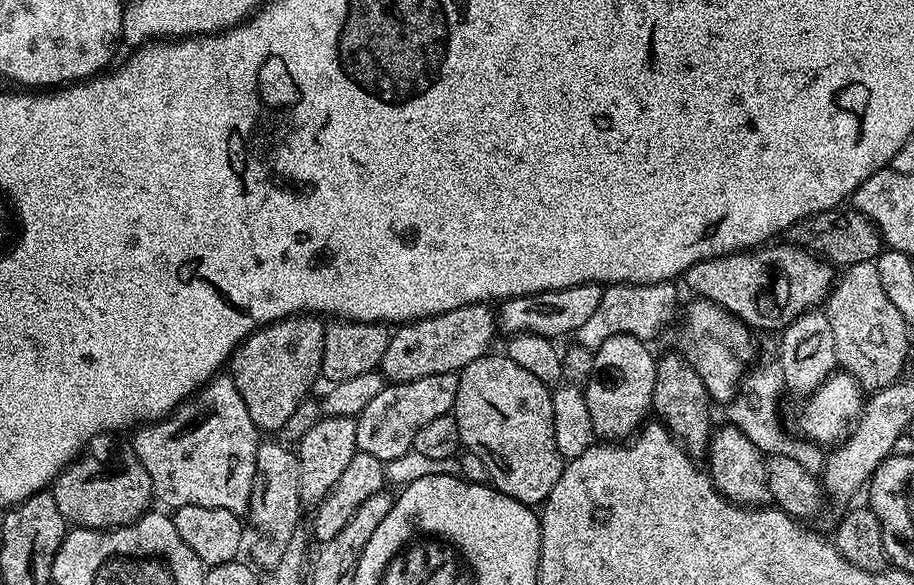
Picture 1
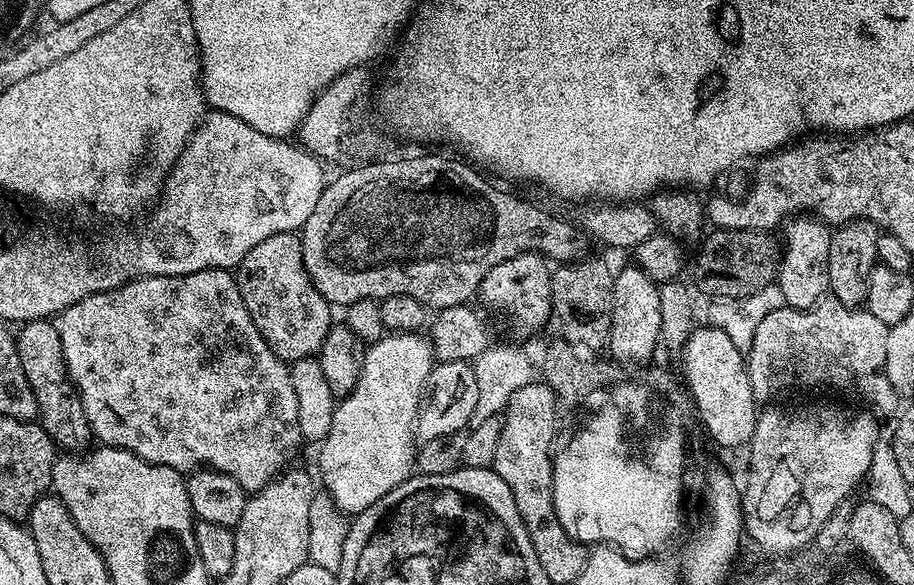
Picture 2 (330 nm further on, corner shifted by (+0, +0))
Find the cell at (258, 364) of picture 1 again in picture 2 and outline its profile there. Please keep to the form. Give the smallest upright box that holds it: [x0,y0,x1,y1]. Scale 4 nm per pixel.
[234,232,334,360]

